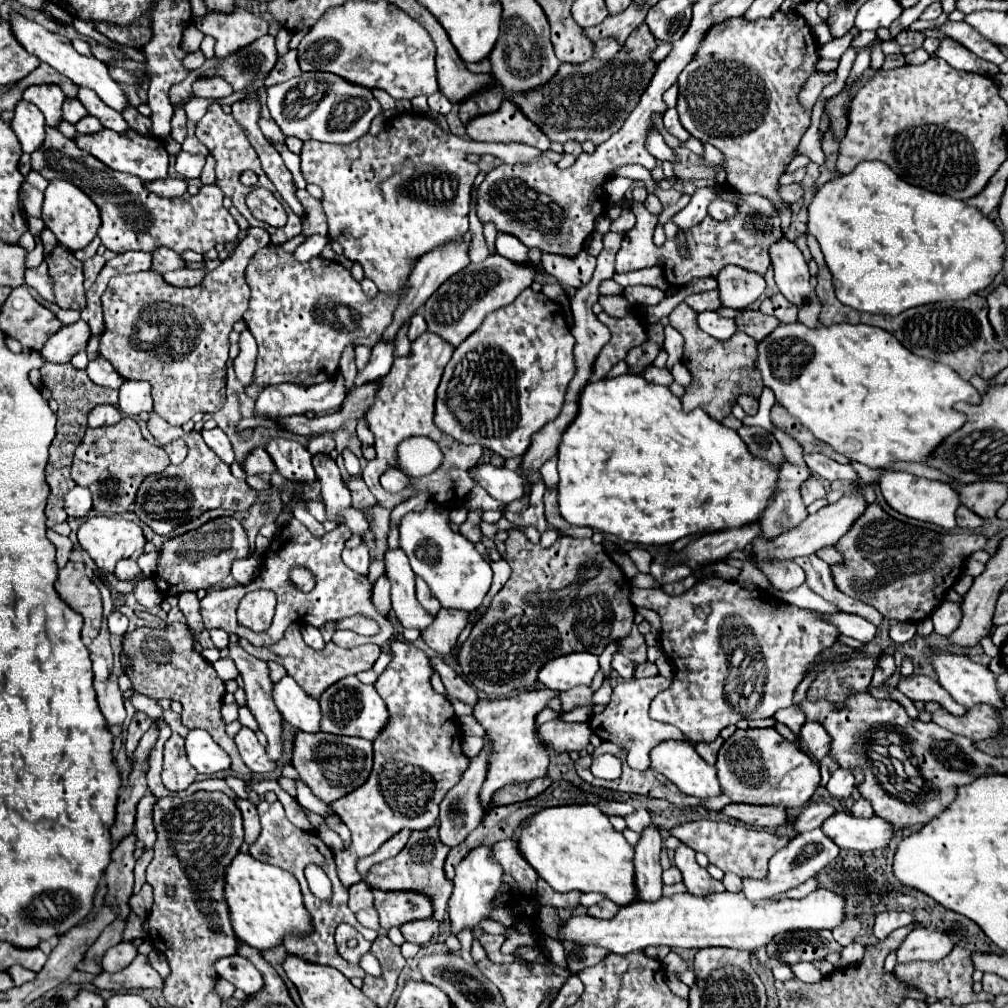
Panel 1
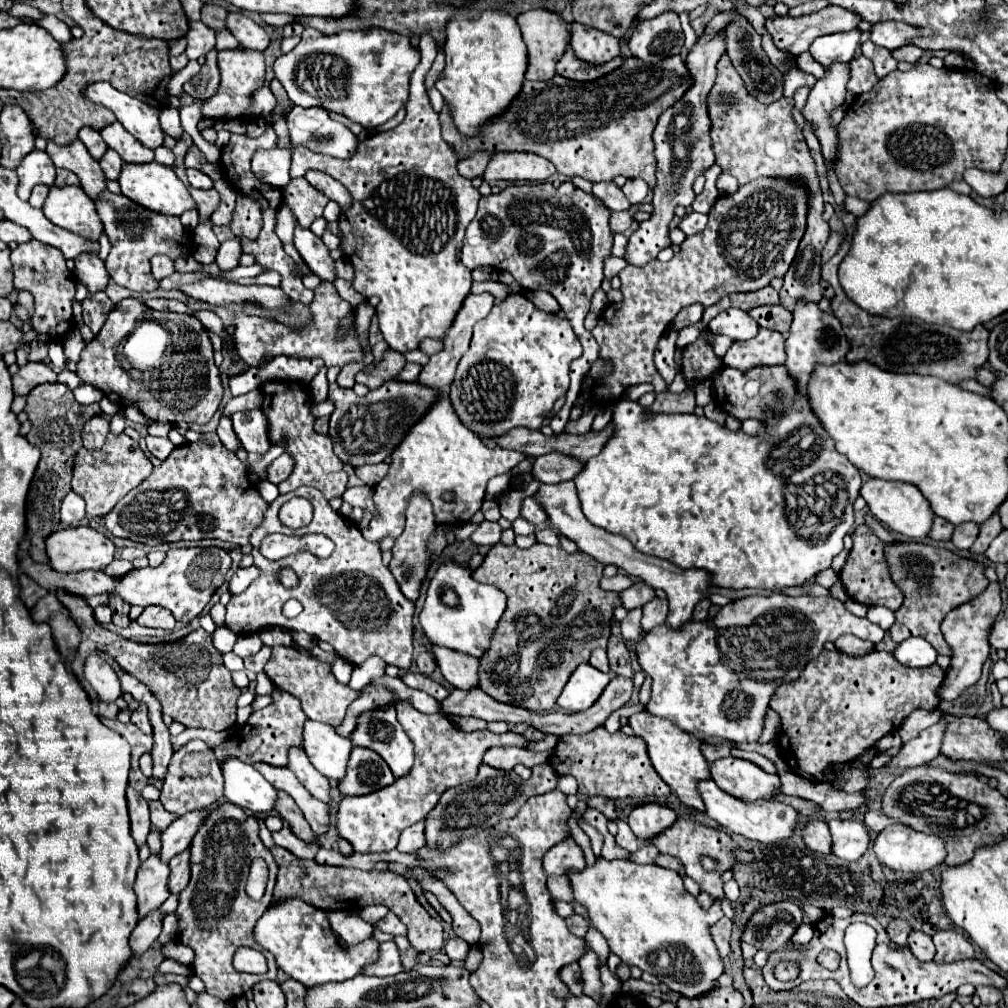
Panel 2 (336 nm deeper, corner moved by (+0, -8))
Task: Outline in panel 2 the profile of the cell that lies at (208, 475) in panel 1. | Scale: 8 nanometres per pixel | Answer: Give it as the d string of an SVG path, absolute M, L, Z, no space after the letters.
M205 433L199 441L175 447L171 455L153 469L149 479L129 491L101 523L115 535L155 547L181 539L221 539L247 545L251 531L263 521L269 507L249 481L247 465L227 451L217 433Z

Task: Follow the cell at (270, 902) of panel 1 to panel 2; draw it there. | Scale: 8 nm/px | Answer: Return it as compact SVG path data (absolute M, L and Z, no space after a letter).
M299 899L271 905L257 921L255 941L275 955L279 969L283 969L287 975L291 975L291 979L303 983L305 987L323 985L329 981L347 981L361 973L363 967L375 963L379 957L379 941L375 937L369 937L355 947L339 947L339 941L327 923L327 913L317 911Z

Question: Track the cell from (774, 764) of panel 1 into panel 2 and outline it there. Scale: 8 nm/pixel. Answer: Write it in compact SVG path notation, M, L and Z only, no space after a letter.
M721 757L711 763L713 781L729 795L743 801L769 799L781 787L781 781L773 773L765 773L751 761L737 757Z

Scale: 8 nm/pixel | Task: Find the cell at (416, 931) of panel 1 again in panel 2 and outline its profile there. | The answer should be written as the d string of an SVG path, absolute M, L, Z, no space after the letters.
M389 911L383 919L379 919L379 923L375 923L375 927L383 933L391 933L391 935L407 935L407 927Z

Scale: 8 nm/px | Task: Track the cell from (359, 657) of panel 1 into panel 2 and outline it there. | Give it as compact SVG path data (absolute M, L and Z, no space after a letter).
M273 647L273 655L265 665L265 673L277 689L287 691L301 701L301 707L309 719L327 725L339 725L345 717L349 703L359 695L359 691L351 691L347 685L341 685L333 677L329 663L323 663L295 647Z

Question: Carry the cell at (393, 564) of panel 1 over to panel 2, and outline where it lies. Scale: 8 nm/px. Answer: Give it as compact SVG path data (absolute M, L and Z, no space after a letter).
M431 647L437 665L445 677L447 683L451 683L455 689L469 691L479 685L479 661L475 657L449 651L445 647Z

